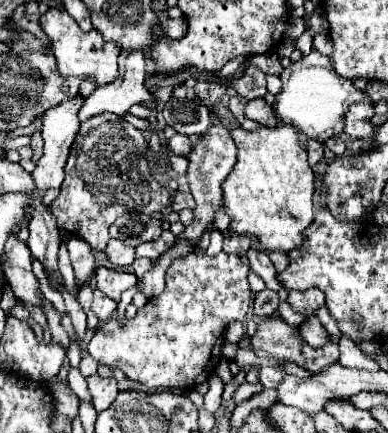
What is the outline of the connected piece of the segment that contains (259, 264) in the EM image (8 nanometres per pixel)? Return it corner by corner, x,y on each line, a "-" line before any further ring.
251,248
251,252
247,252
247,258
249,258
249,262
251,262
251,270
253,270
257,276
263,278
263,282
267,284
269,290
275,290
275,292
283,290
283,284
281,284
281,280
277,278
277,272
275,272
275,268
273,268
273,262
269,260
269,256
267,256
265,252
259,252
259,250
253,250
253,248

